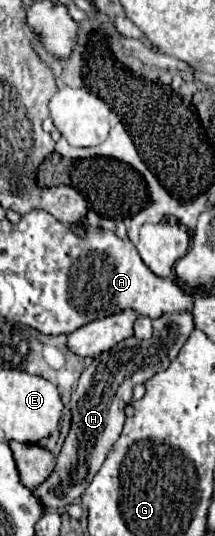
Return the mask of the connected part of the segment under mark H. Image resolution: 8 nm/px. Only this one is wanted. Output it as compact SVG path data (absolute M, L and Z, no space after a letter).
M192 313L162 315L160 319L154 321L154 335L148 341L136 341L134 337L128 337L120 341L114 349L94 357L92 365L82 371L80 381L70 399L72 411L70 433L64 439L64 445L56 457L56 467L52 475L34 491L44 503L44 507L64 509L86 491L88 483L104 463L108 451L112 449L114 441L118 439L124 427L126 421L124 409L132 399L132 387L136 383L148 381L158 371L164 371L170 365L170 361L178 355L180 347L184 345L192 329L194 329Z

